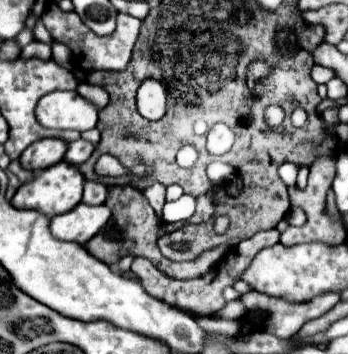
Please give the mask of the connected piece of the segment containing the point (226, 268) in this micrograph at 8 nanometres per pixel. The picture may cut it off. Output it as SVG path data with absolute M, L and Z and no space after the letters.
M276 228L258 232L252 238L242 240L238 246L234 246L230 250L230 254L222 262L218 262L210 272L206 272L206 274L202 274L198 278L190 278L190 280L176 280L176 278L170 278L170 276L162 274L148 258L134 258L132 272L140 276L142 286L144 286L144 290L150 296L154 296L154 298L158 298L162 302L168 302L168 304L172 304L172 306L176 306L180 310L192 310L192 312L210 314L210 312L218 312L218 310L222 310L226 306L226 300L222 298L222 292L224 292L226 286L232 286L240 278L242 270L238 270L238 268L248 268L250 262L254 260L254 256L260 252L260 248L274 246L278 242L278 238L280 238L280 232Z

